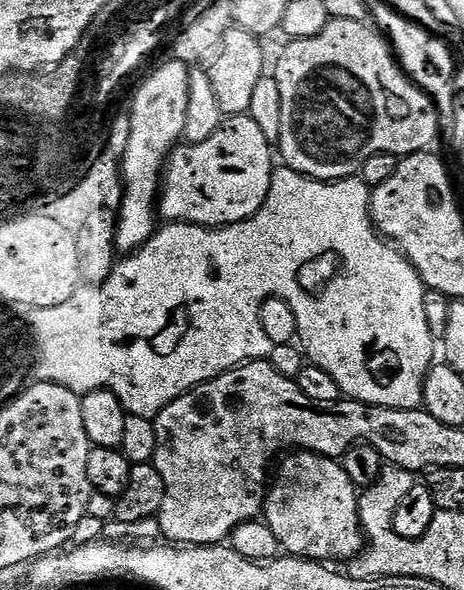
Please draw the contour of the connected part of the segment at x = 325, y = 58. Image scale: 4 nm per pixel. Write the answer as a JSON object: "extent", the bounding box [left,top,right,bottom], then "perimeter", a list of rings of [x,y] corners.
{"extent":[272,19,440,182],"perimeter":[[[331,19],[330,25],[320,34],[316,34],[316,38],[290,40],[287,45],[287,48],[278,56],[278,65],[275,68],[273,65],[272,68],[272,74],[276,78],[276,86],[280,86],[280,103],[282,103],[284,109],[284,122],[281,126],[280,138],[276,148],[280,153],[281,163],[285,167],[296,170],[300,175],[308,176],[312,180],[325,180],[327,182],[348,180],[357,177],[361,173],[365,162],[373,155],[390,152],[399,158],[405,158],[414,155],[415,152],[427,151],[431,147],[429,144],[437,136],[440,136],[437,108],[430,101],[430,97],[406,77],[406,73],[402,71],[402,67],[395,60],[389,43],[369,23]]]}

